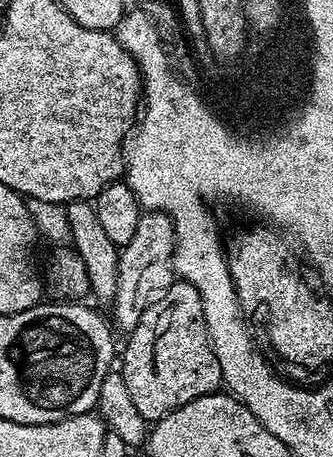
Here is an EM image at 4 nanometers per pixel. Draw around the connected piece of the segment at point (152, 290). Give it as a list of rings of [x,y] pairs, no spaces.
[[[160,210],[141,213],[134,236],[120,250],[118,264],[118,292],[110,303],[111,321],[117,331],[131,332],[149,309],[152,297],[163,295],[174,281],[172,253],[176,247],[176,233],[171,218]]]

